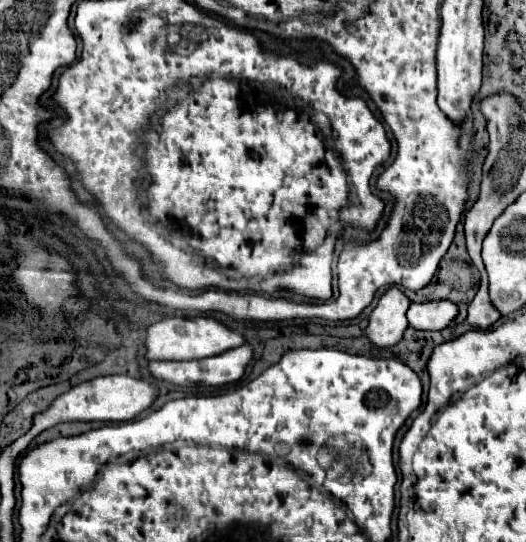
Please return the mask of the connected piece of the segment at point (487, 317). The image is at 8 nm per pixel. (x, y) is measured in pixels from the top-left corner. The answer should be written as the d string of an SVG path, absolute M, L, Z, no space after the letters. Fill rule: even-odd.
M483 294L483 296L481 298L477 296L469 304L469 310L467 310L467 322L471 326L477 326L477 328L489 328L491 324L495 324L501 318L501 314L491 306L489 296L487 294Z

